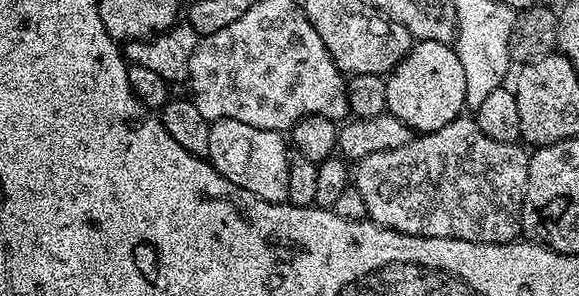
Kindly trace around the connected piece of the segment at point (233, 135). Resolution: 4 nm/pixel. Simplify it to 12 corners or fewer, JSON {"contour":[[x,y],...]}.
{"contour":[[211,123],[214,170],[261,200],[287,202],[292,155],[280,131]]}

